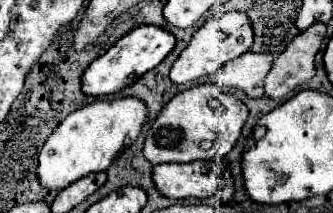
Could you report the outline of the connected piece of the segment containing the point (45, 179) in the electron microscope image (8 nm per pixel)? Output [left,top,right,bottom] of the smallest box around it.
[38,99,148,189]

